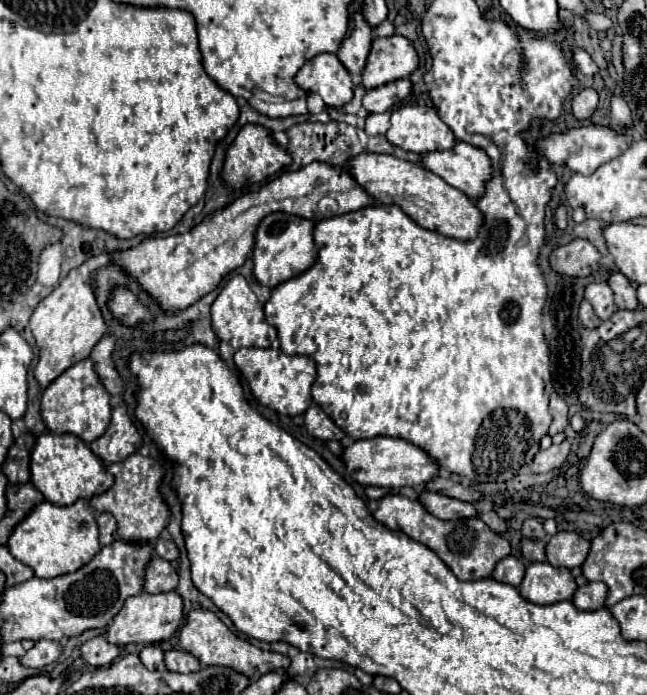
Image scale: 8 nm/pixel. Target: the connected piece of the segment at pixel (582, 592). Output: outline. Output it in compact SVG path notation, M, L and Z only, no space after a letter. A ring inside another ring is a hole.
M588 582L586 586L576 588L576 592L572 596L572 604L578 606L580 610L598 610L604 606L606 592L608 592L608 588L604 588L604 584Z

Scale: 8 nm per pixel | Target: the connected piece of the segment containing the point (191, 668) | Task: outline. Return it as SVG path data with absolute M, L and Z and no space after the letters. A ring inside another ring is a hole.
M170 650L164 654L164 662L166 662L166 668L172 670L172 672L196 672L200 670L200 662L192 656L192 654L186 654L186 652L178 652L178 650Z

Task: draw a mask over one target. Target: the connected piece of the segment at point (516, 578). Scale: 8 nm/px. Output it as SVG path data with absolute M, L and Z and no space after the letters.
M506 556L496 564L492 578L498 582L504 582L504 584L520 586L520 580L524 578L524 564L514 556Z

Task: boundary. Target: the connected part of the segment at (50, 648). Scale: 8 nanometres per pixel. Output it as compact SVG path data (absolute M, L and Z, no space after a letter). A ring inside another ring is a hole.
M38 640L34 644L34 648L30 648L22 658L20 664L24 668L32 668L32 670L40 670L52 662L56 662L60 656L60 646L56 642L50 640Z

